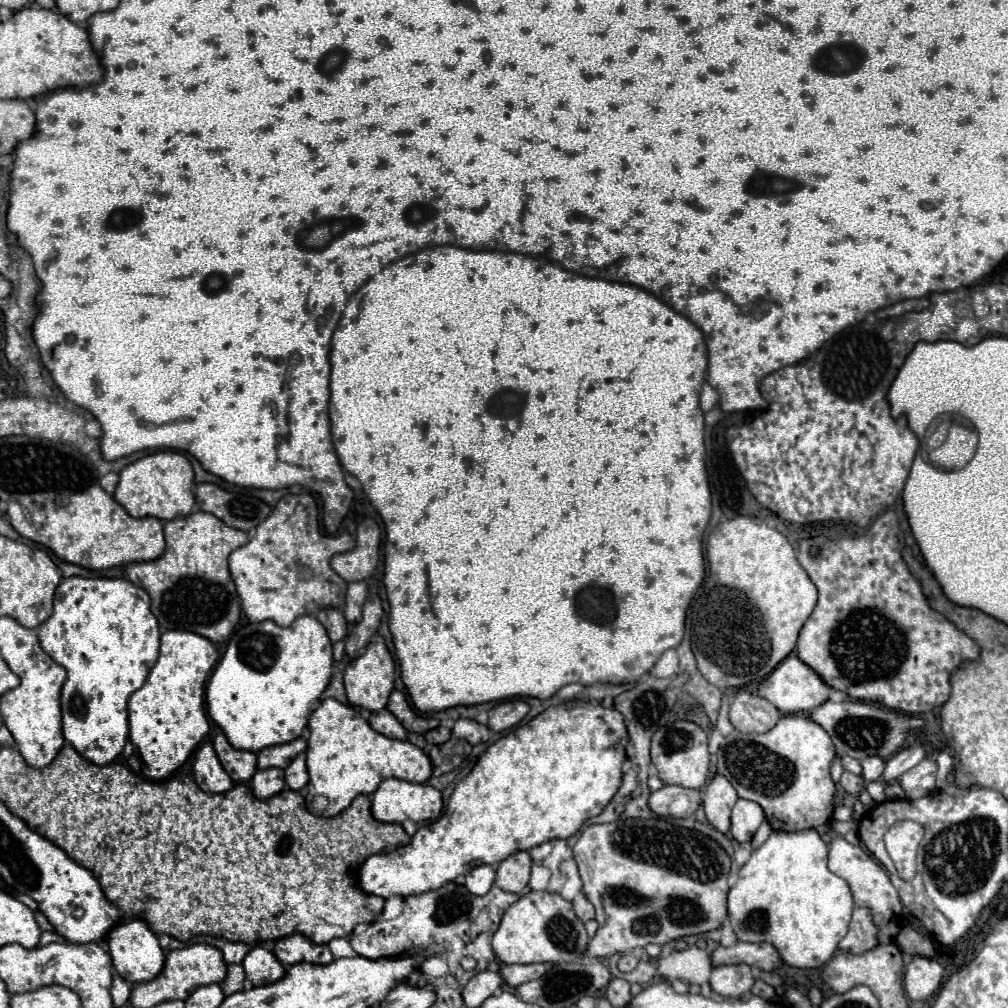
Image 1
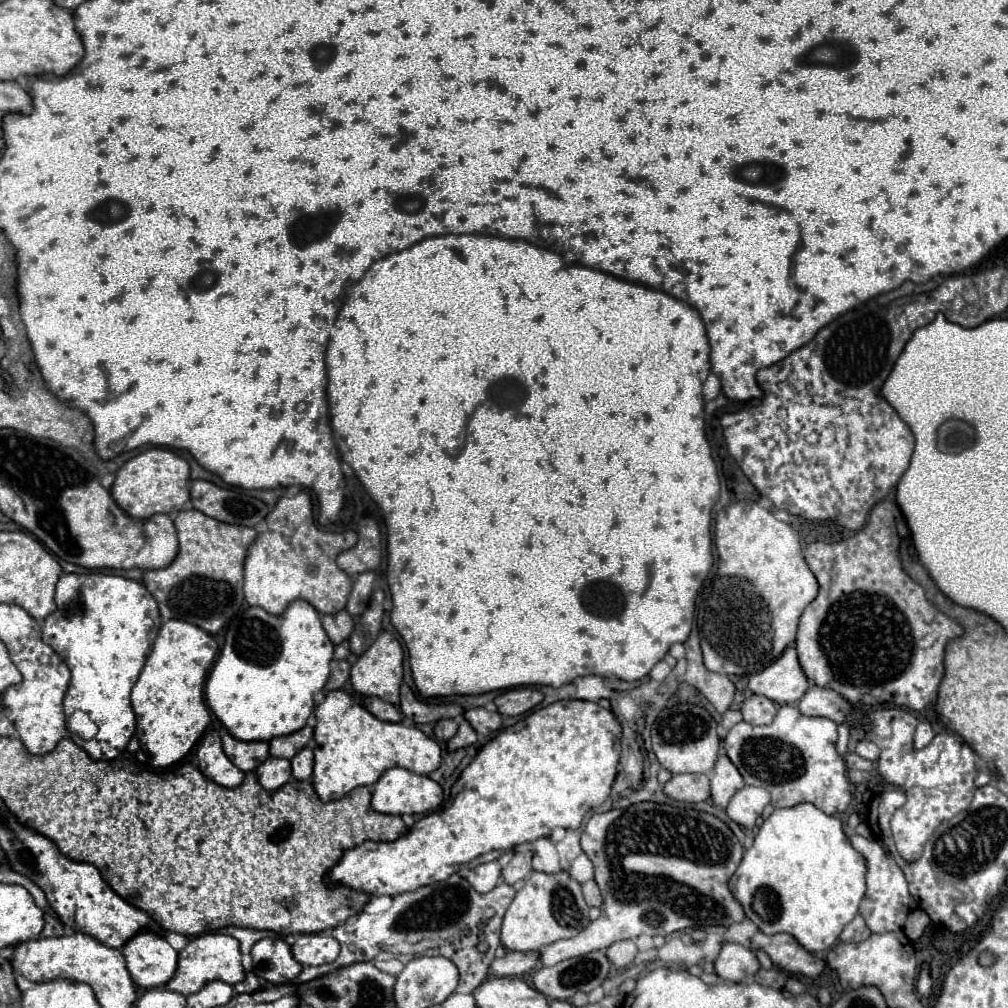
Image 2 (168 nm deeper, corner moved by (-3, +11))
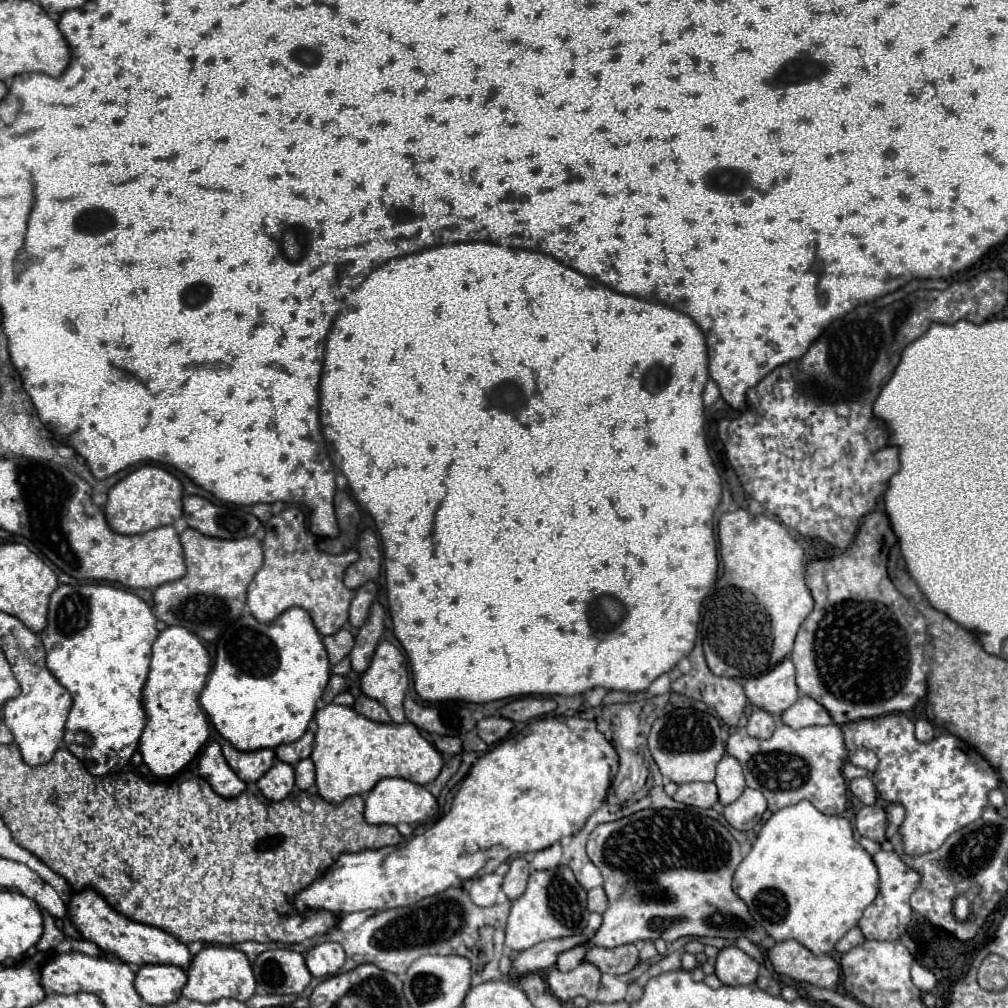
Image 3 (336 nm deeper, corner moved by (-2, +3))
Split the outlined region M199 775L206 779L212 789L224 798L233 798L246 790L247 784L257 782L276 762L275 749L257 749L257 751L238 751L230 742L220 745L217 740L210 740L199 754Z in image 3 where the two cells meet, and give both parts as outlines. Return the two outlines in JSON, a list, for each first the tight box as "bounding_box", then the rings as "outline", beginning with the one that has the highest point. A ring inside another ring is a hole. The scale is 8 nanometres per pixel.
[{"bounding_box":[198,740,247,798],"outline":[[[217,740],[207,742],[199,754],[199,758],[198,773],[206,779],[217,795],[233,798],[246,790],[247,784],[234,774],[233,768],[226,762],[221,745]]]},{"bounding_box":[221,742,277,784],"outline":[[[224,742],[221,748],[234,774],[246,784],[257,782],[277,760],[275,749],[272,748],[243,752],[238,751],[230,742]]]}]

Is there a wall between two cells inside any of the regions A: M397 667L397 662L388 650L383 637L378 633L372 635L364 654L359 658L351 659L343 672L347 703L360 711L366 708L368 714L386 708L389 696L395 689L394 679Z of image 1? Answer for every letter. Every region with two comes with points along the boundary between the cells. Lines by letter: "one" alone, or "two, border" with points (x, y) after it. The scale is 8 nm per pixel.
A: one

